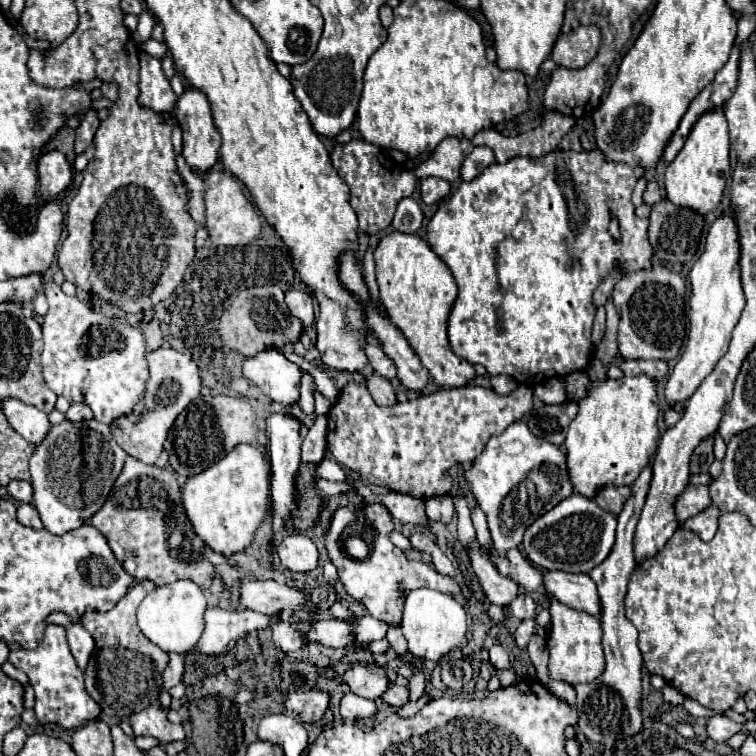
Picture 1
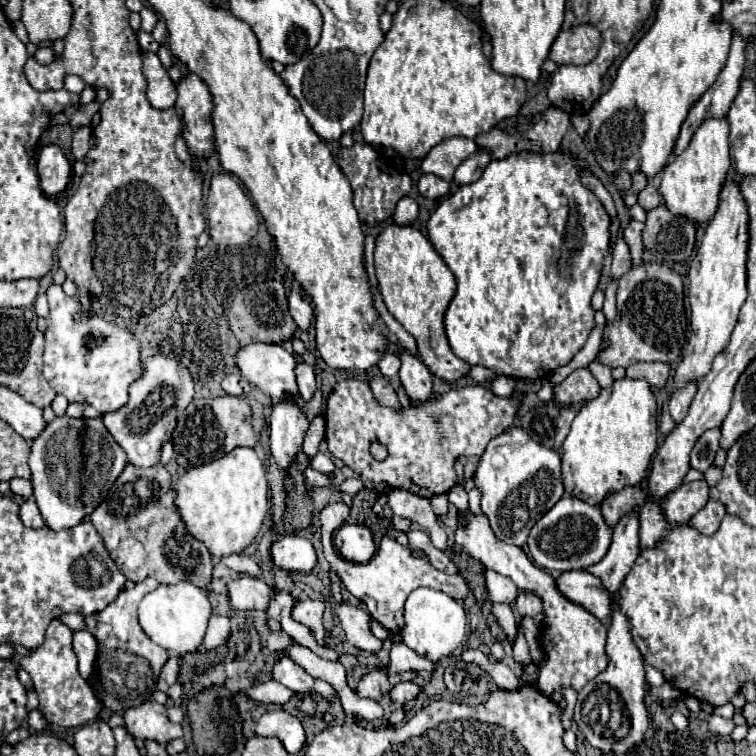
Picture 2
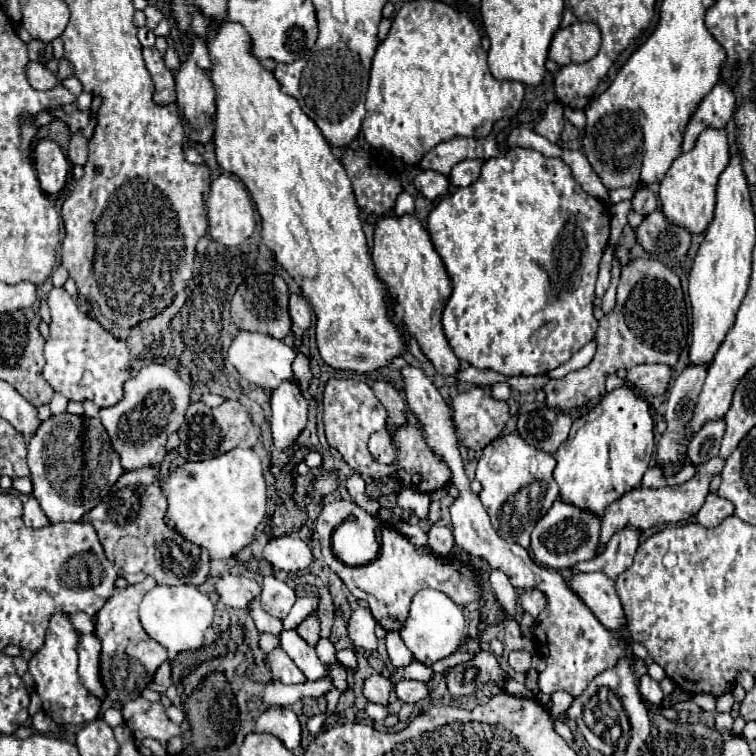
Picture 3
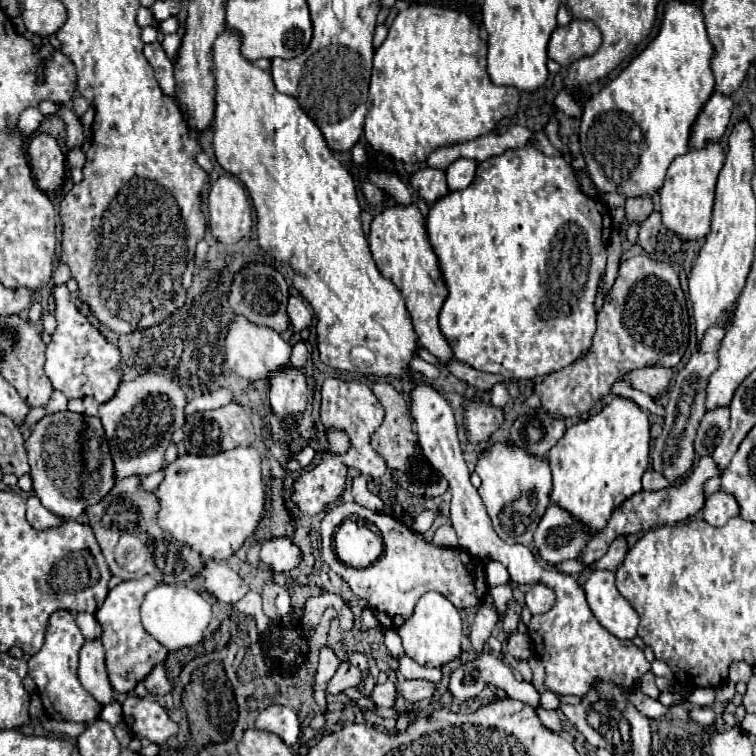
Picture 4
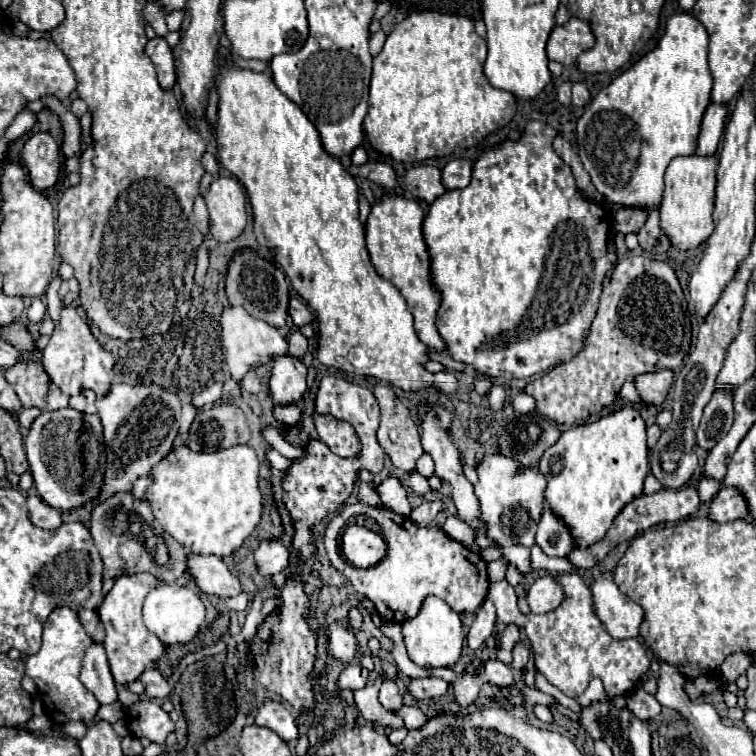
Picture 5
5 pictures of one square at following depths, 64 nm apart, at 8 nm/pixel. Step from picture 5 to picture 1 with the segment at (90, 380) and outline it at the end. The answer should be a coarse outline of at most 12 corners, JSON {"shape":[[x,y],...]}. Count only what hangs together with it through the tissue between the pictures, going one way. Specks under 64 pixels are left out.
{"shape":[[44,286],[42,372],[110,424],[148,380],[146,340]]}

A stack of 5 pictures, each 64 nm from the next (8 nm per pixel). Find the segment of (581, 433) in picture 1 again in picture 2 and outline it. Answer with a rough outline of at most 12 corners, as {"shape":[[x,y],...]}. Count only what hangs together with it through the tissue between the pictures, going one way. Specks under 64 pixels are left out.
{"shape":[[616,380],[562,444],[566,494],[600,506],[658,446],[656,398]]}

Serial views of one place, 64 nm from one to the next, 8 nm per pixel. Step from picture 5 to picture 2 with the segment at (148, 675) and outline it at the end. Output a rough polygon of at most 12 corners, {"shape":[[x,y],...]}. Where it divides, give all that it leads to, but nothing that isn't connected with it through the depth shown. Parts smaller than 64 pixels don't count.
{"shape":[[170,658],[160,672],[156,688],[166,692],[176,684],[178,658]]}

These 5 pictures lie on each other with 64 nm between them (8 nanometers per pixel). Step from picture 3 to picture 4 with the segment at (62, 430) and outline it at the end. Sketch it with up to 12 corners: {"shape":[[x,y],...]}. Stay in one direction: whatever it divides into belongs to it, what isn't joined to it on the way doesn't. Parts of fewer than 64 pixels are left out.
{"shape":[[46,414],[26,440],[34,494],[78,518],[114,486],[96,416]]}

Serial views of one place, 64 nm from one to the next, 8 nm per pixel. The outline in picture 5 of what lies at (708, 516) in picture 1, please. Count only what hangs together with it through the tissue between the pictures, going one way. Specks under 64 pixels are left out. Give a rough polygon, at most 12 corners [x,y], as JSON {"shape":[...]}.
{"shape":[[720,488],[710,518],[730,522],[748,514],[738,488]]}

